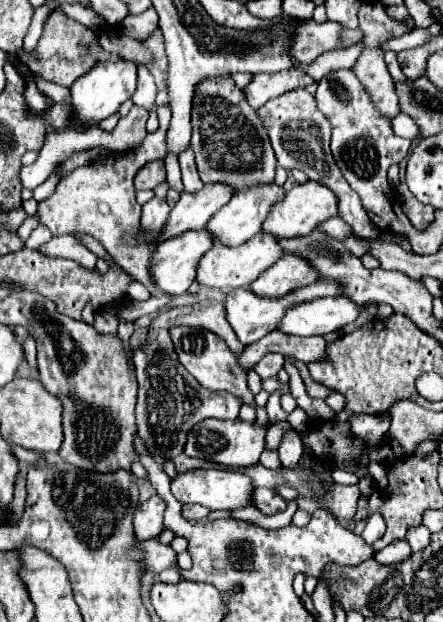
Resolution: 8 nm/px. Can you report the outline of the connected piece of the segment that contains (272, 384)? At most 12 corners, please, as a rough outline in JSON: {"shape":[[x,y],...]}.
{"shape":[[277,376],[263,380],[262,388],[270,394],[289,392],[289,384],[282,384]]}

